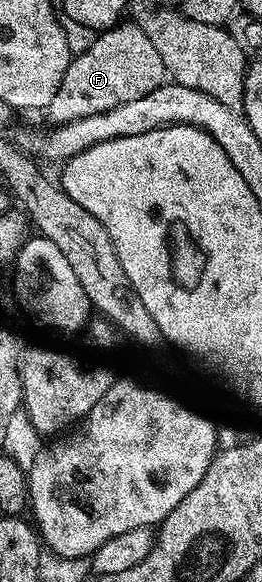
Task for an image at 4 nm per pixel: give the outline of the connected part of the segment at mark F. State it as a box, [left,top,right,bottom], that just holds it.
[43,23,166,125]

